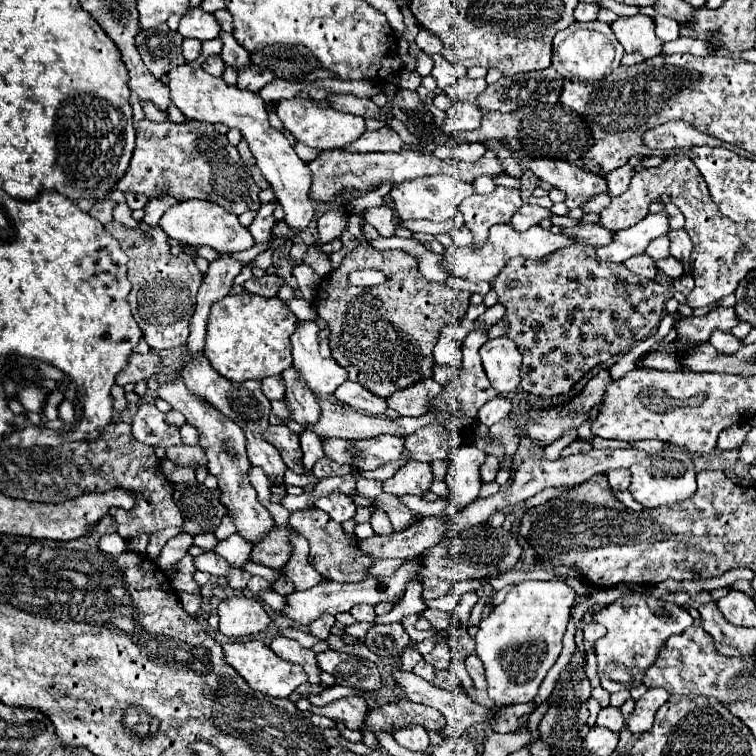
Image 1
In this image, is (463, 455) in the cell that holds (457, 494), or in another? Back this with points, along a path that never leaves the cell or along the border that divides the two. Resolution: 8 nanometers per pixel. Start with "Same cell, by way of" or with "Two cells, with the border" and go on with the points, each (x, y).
Same cell, by way of (462, 475)

